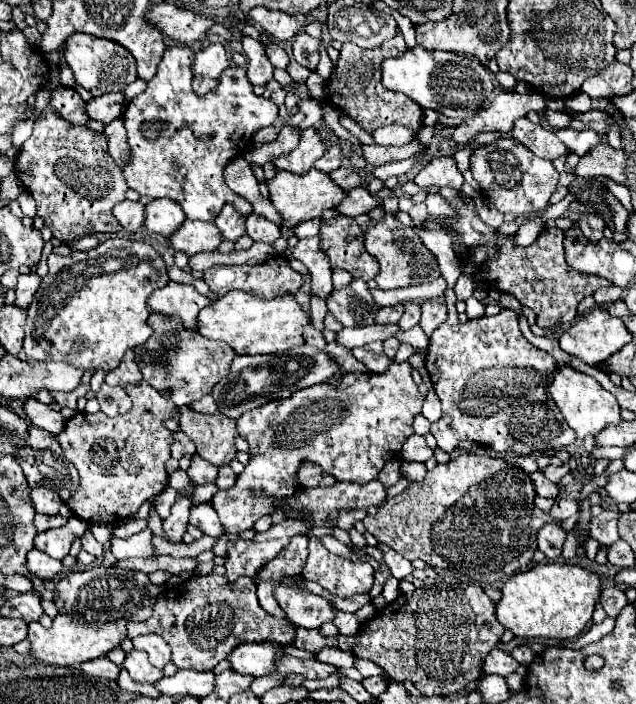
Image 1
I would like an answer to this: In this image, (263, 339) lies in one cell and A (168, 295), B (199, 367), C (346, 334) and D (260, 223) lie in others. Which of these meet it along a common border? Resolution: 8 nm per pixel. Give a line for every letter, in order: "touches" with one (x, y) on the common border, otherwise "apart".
A: touches (199, 311)
B: touches (217, 340)
C: apart
D: apart

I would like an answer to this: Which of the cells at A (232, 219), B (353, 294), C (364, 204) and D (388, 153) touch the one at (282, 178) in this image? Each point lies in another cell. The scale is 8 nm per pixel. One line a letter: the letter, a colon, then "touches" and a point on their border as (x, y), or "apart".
A: apart
B: apart
C: touches (340, 200)
D: apart

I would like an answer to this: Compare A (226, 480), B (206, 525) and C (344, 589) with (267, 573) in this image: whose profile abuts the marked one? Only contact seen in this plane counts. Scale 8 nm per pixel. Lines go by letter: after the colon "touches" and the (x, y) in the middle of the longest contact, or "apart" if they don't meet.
A: apart
B: apart
C: touches (306, 558)

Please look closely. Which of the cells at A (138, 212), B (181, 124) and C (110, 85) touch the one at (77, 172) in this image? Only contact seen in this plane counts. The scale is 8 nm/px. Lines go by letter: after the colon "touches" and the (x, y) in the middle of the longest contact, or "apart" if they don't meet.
A: touches (115, 217)
B: touches (124, 177)
C: apart

